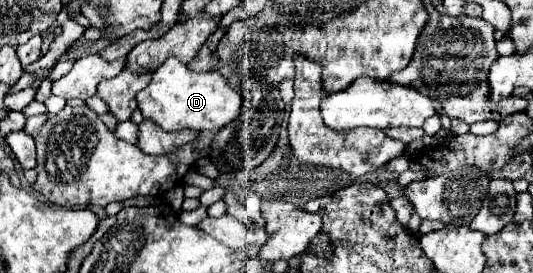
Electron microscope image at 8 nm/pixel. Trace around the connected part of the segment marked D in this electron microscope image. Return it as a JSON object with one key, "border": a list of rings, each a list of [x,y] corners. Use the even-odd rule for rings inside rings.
{"border":[[[168,57],[154,73],[146,89],[138,93],[138,109],[144,119],[152,119],[164,131],[214,131],[232,123],[242,113],[242,95],[234,91],[218,71],[190,71],[176,57]]]}

